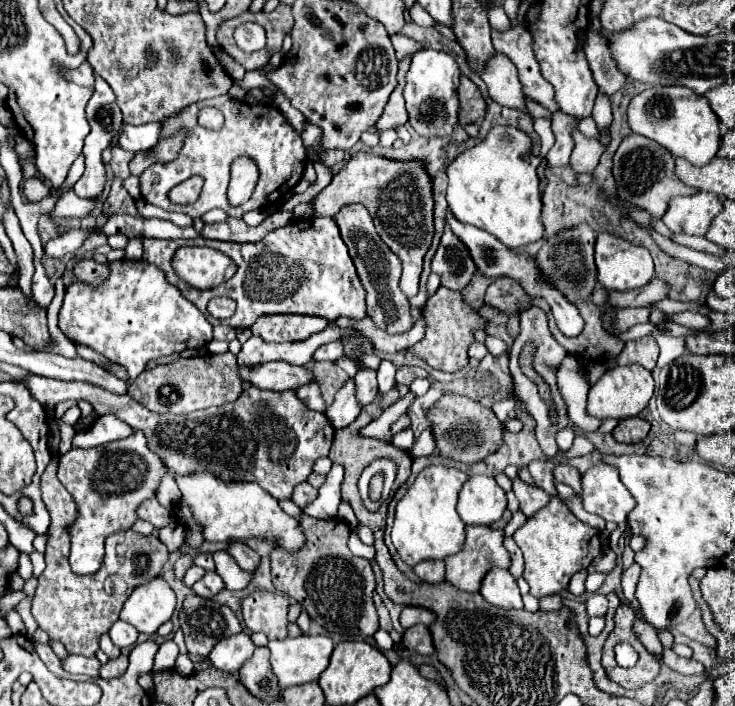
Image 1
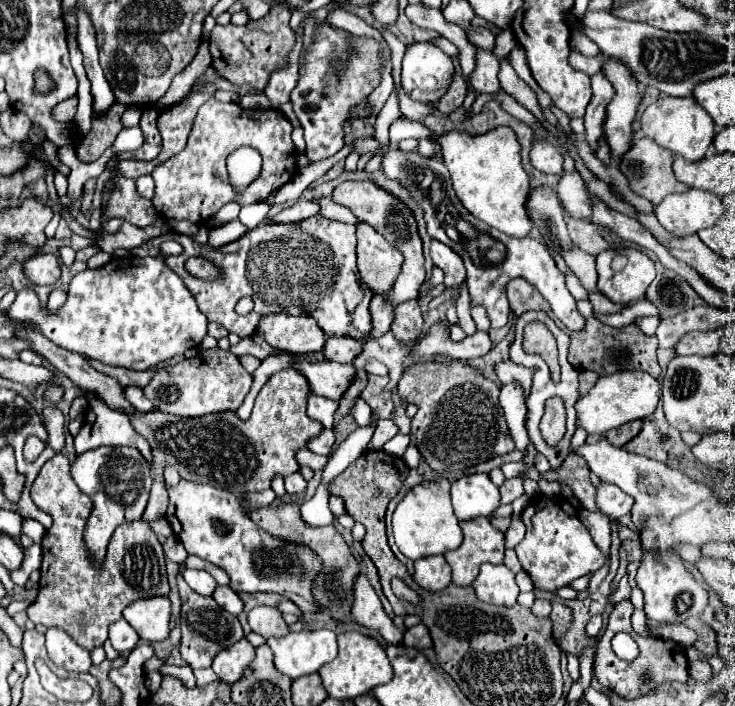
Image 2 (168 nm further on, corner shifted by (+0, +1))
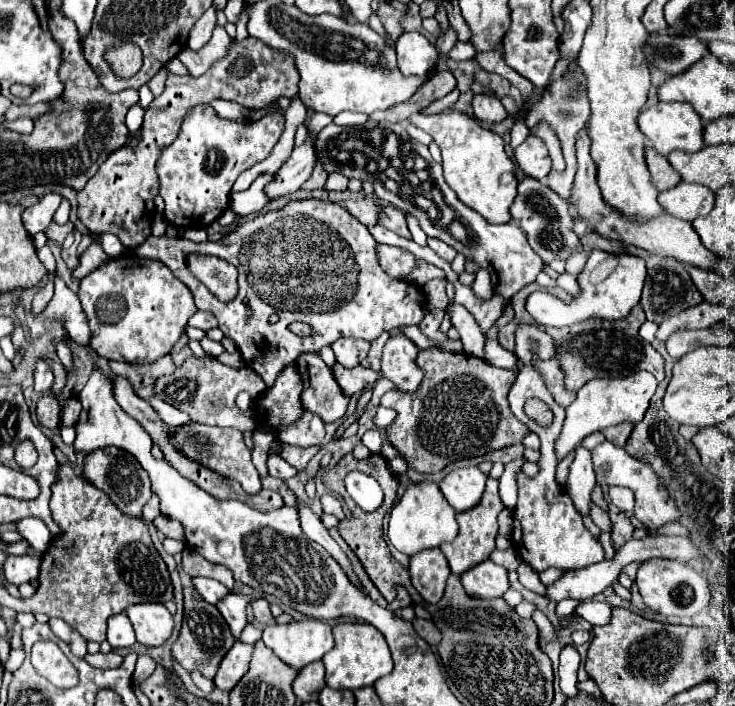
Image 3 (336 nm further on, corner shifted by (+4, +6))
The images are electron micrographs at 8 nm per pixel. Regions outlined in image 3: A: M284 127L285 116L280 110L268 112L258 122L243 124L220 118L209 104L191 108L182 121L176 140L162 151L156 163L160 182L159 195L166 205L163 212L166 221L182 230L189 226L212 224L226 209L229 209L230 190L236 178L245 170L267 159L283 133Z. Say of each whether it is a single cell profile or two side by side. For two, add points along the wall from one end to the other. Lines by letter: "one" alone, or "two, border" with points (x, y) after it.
A: one

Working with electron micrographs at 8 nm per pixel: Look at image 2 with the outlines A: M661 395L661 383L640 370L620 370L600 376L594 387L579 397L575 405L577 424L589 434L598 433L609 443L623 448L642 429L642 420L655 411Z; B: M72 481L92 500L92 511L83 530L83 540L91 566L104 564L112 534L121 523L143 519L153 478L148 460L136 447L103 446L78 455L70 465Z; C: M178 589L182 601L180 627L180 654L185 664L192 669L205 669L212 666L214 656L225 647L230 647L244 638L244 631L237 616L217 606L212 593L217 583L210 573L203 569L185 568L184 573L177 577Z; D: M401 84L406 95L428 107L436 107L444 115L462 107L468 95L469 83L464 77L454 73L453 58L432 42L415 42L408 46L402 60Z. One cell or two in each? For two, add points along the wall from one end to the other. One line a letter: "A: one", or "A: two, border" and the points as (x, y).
A: two, border (641, 420), (629, 420), (620, 426), (612, 428), (604, 436)
B: one
C: two, border (180, 575), (199, 594), (210, 596)
D: two, border (454, 73), (447, 91), (435, 103), (435, 106)

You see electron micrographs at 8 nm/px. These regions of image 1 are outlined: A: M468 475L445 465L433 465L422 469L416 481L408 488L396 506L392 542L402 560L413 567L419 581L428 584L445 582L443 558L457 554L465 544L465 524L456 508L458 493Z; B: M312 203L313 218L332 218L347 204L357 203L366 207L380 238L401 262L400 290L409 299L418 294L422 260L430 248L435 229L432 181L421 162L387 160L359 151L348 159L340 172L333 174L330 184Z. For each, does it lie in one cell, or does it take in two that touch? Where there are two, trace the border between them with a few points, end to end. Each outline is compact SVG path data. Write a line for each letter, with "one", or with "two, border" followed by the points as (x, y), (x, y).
A: two, border (442, 559), (427, 558), (416, 562), (412, 566)
B: one

